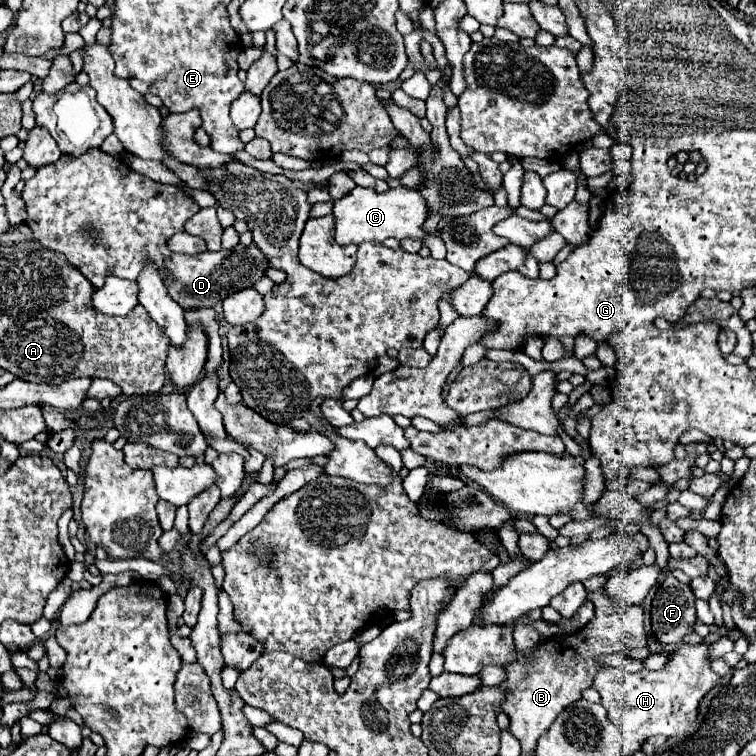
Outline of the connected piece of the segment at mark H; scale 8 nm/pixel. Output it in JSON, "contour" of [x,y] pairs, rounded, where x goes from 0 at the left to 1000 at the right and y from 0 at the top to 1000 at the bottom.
{"contour":[[[927,849],[927,852],[898,852],[888,865],[885,873],[874,886],[845,886],[840,892],[824,889],[821,884],[795,884],[790,886],[784,897],[784,910],[795,918],[795,931],[806,942],[806,952],[821,963],[824,968],[824,997],[837,997],[840,992],[848,989],[848,984],[866,971],[877,971],[882,976],[896,974],[903,976],[909,974],[919,955],[922,955],[922,934],[925,926],[948,905],[954,902],[954,894],[940,886],[940,852]]]}

